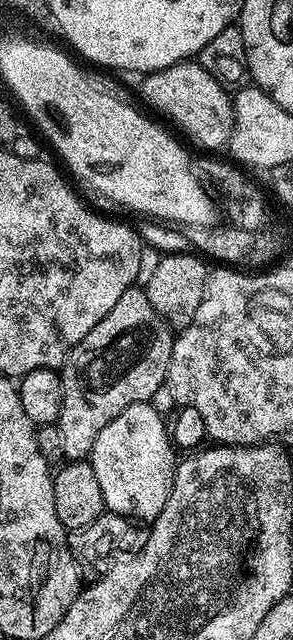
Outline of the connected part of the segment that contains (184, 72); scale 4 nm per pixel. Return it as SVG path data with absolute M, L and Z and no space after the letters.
M184 62L162 68L160 72L148 72L142 77L143 100L168 116L187 136L192 136L203 148L226 149L235 129L235 105L228 89L220 86L217 78L209 74L197 62Z

